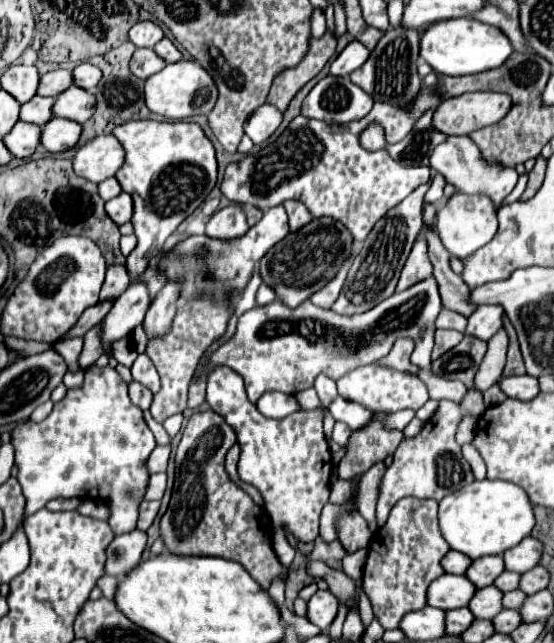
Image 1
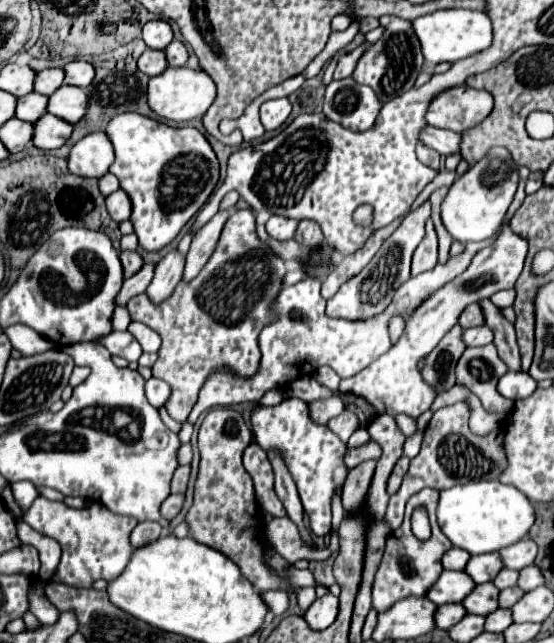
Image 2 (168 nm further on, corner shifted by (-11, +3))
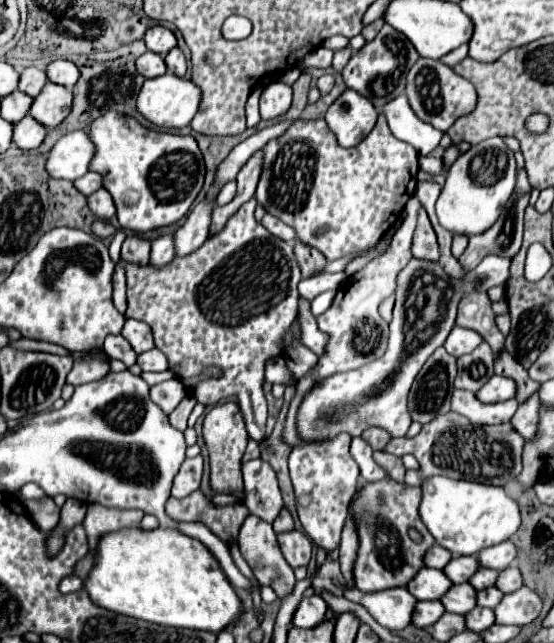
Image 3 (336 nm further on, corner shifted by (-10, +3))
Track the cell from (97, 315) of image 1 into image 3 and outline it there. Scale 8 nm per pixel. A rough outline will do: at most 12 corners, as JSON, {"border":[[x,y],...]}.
{"border":[[174,234],[152,242],[150,262],[164,266],[174,258]]}

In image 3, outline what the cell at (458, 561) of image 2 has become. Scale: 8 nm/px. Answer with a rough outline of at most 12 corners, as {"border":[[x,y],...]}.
{"border":[[434,544],[424,554],[424,566],[442,570],[452,554]]}

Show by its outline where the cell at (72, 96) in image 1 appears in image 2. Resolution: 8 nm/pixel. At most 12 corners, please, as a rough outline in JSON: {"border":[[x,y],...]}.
{"border":[[61,86],[47,112],[77,124],[89,110],[79,86]]}

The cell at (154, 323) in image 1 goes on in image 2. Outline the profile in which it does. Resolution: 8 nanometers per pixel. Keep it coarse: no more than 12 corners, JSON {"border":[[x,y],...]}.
{"border":[[231,210],[217,212],[193,238],[183,282],[211,258]]}

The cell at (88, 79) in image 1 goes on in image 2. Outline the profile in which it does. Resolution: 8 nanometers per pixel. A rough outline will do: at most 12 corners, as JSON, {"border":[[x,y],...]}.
{"border":[[91,62],[65,66],[65,84],[89,86],[95,78]]}

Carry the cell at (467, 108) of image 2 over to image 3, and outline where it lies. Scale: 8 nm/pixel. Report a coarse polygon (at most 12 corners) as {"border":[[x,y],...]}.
{"border":[[418,58],[406,96],[442,132],[476,106],[472,82]]}

